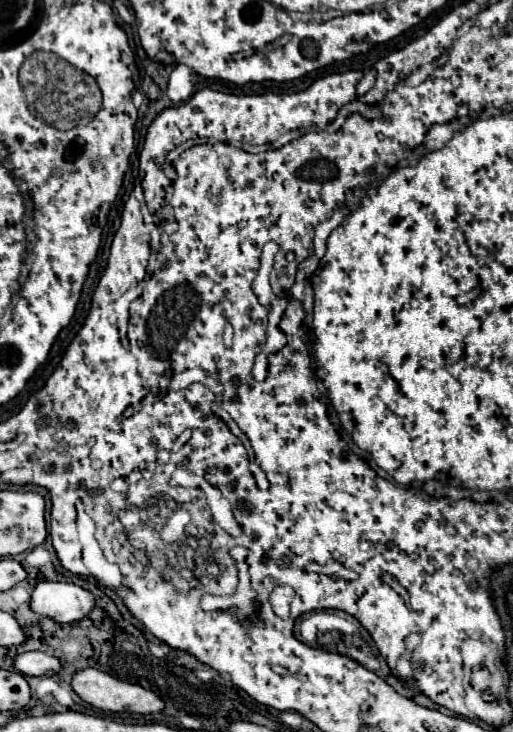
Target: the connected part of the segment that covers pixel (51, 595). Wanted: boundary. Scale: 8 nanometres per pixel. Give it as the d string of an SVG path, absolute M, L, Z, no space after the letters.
M39 582L29 602L35 614L47 616L57 624L71 624L85 618L95 606L93 596L71 582Z

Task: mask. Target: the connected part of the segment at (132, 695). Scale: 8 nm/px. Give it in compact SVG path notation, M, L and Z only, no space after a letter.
M85 668L85 670L79 670L73 674L73 680L71 680L71 686L73 690L79 694L81 700L85 700L87 704L95 706L95 708L101 708L101 710L109 710L109 712L135 712L135 714L153 714L153 712L161 712L163 710L163 700L151 692L151 690L145 690L141 686L135 686L135 684L129 684L129 682L121 682L101 670L95 670L95 668Z

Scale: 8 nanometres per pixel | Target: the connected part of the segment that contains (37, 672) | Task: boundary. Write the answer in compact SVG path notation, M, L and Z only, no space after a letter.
M23 652L13 660L13 668L23 676L53 676L59 672L61 664L55 656L45 652Z

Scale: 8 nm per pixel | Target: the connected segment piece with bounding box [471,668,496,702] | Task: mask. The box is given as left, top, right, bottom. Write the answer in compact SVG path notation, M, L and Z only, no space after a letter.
M475 668L473 670L471 684L476 691L479 691L483 694L483 698L487 702L496 700L496 697L489 691L490 680L491 675L486 668Z

